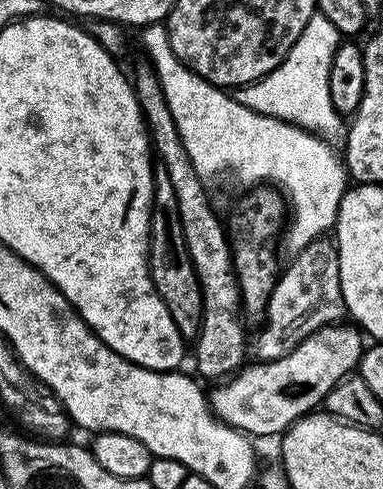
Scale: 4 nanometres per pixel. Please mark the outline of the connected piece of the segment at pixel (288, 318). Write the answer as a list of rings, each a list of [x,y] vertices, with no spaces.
[[[317,238],[296,251],[293,263],[282,269],[263,315],[265,327],[257,338],[256,357],[262,362],[282,358],[319,328],[340,323],[346,317],[345,301],[339,284],[339,252],[336,241]]]

